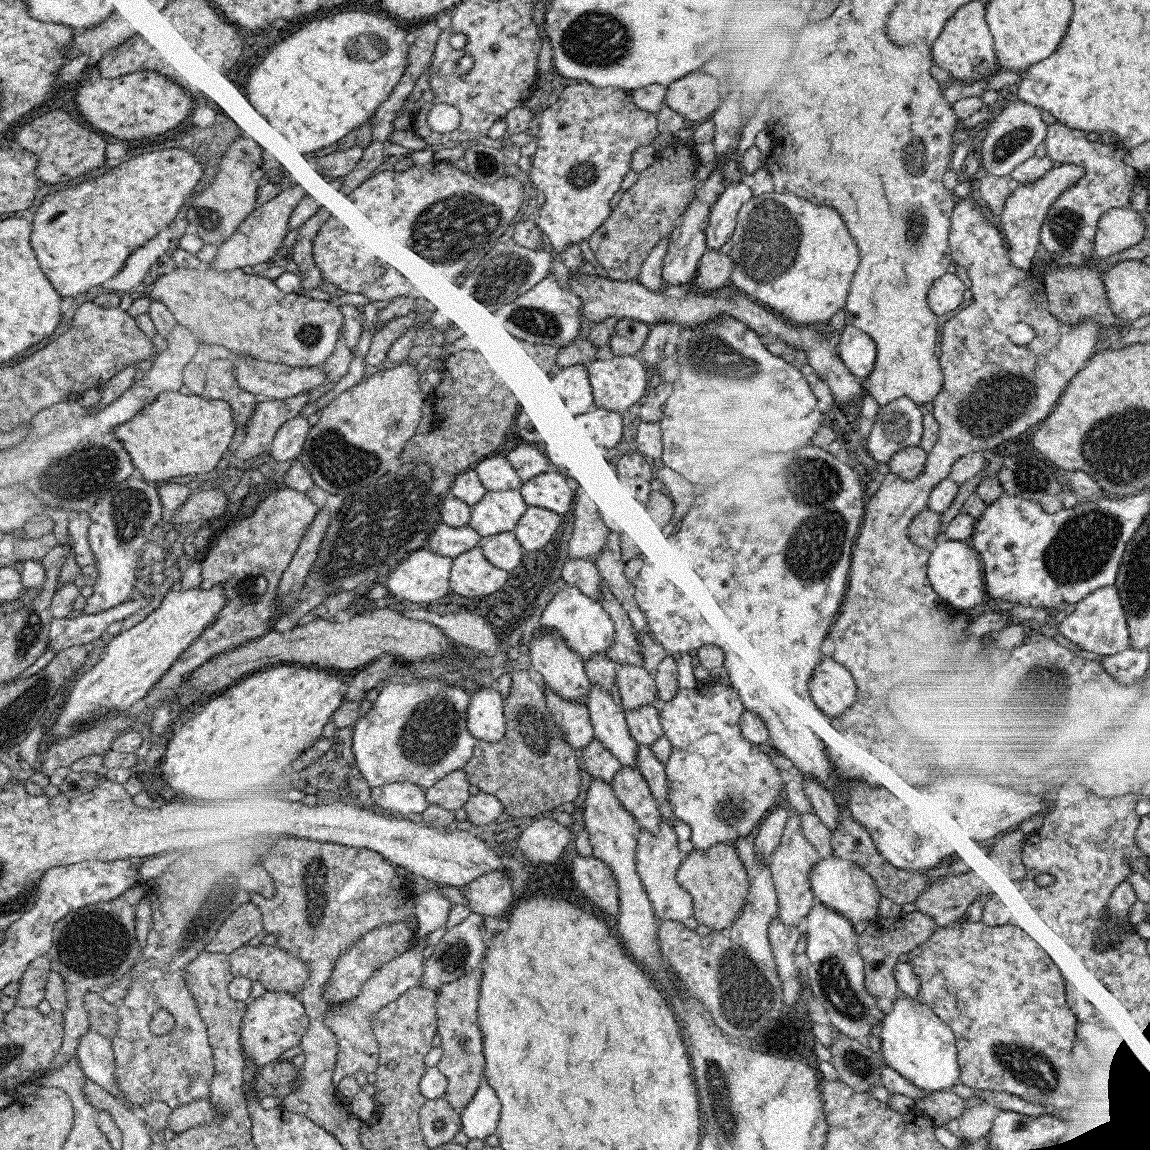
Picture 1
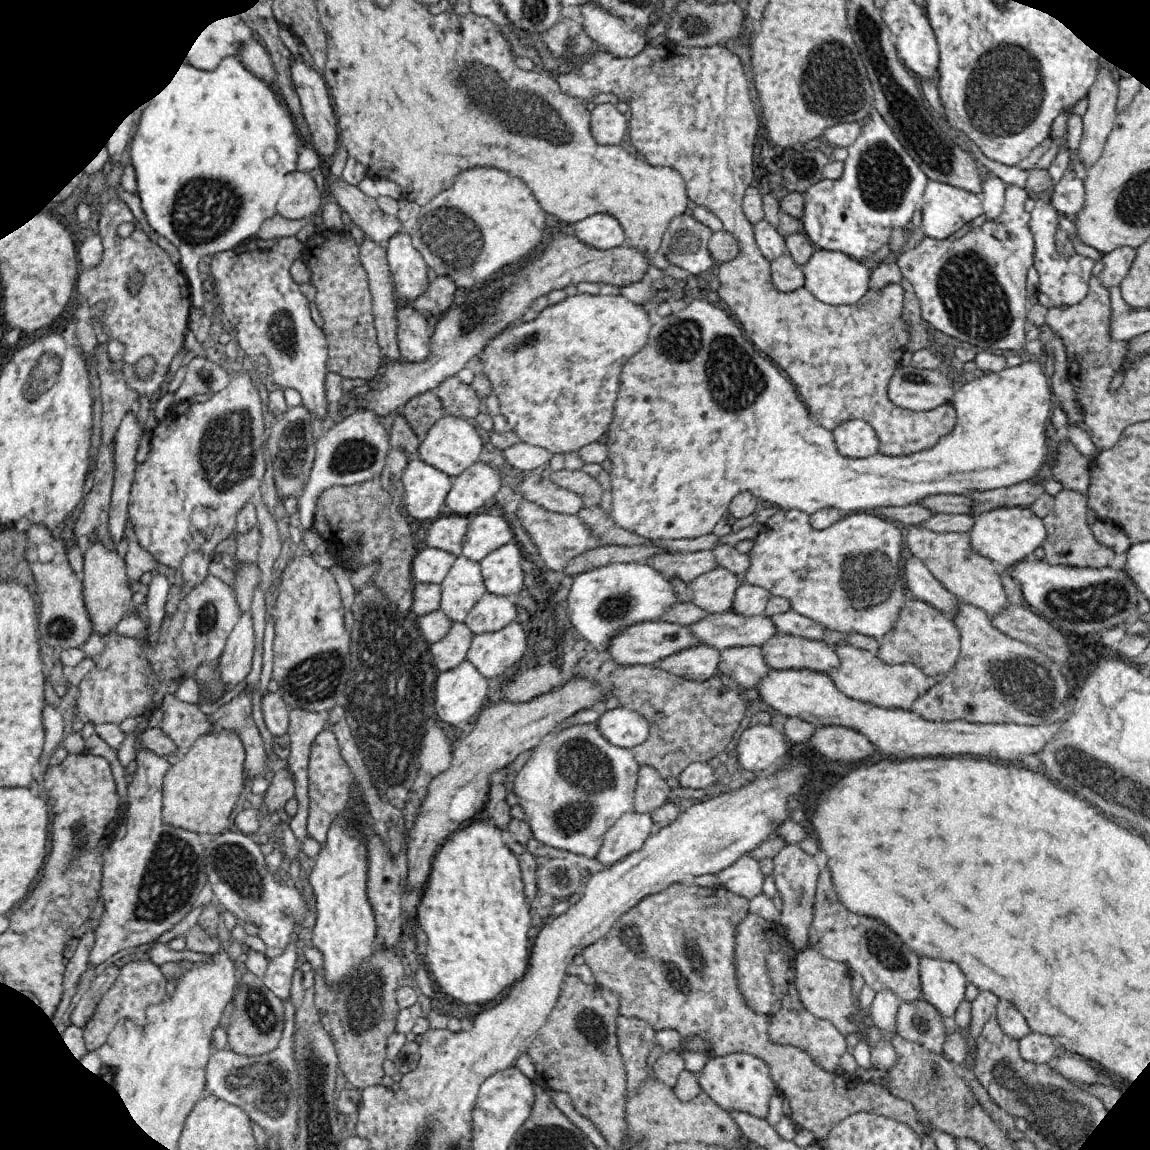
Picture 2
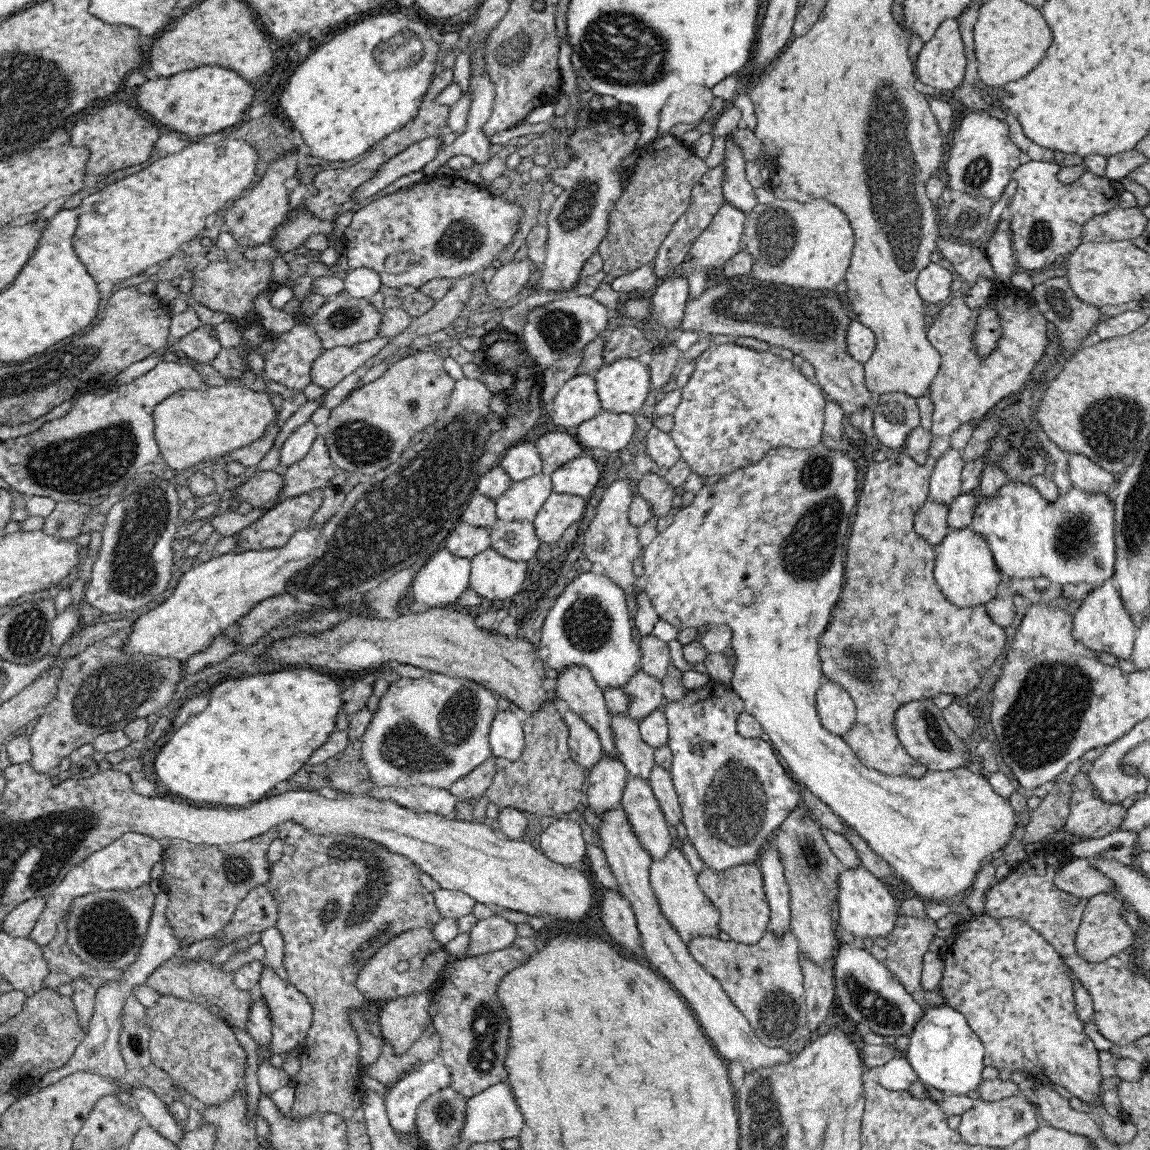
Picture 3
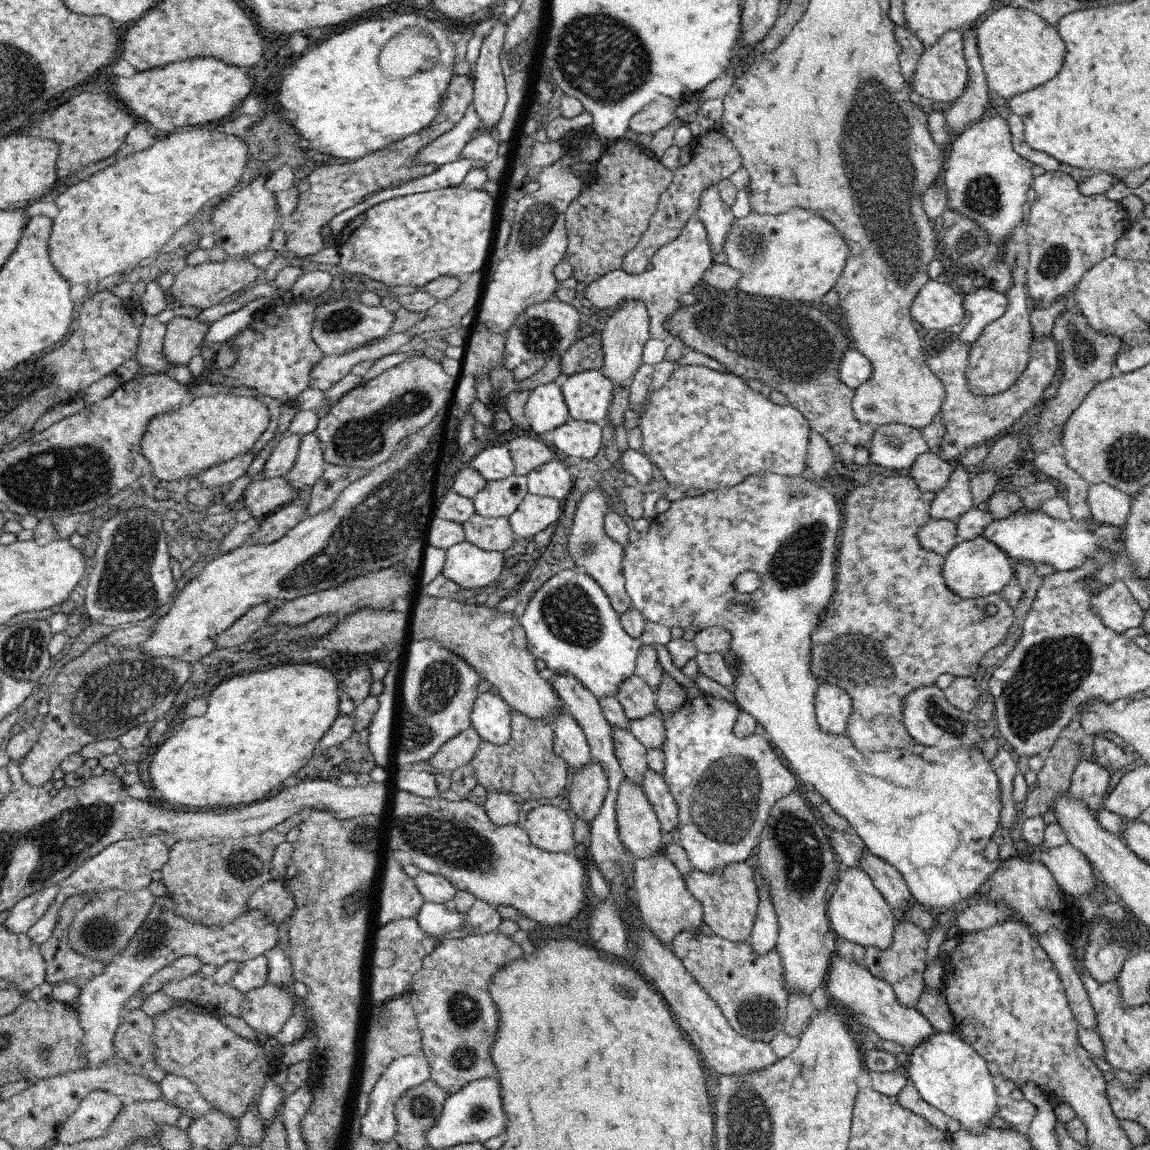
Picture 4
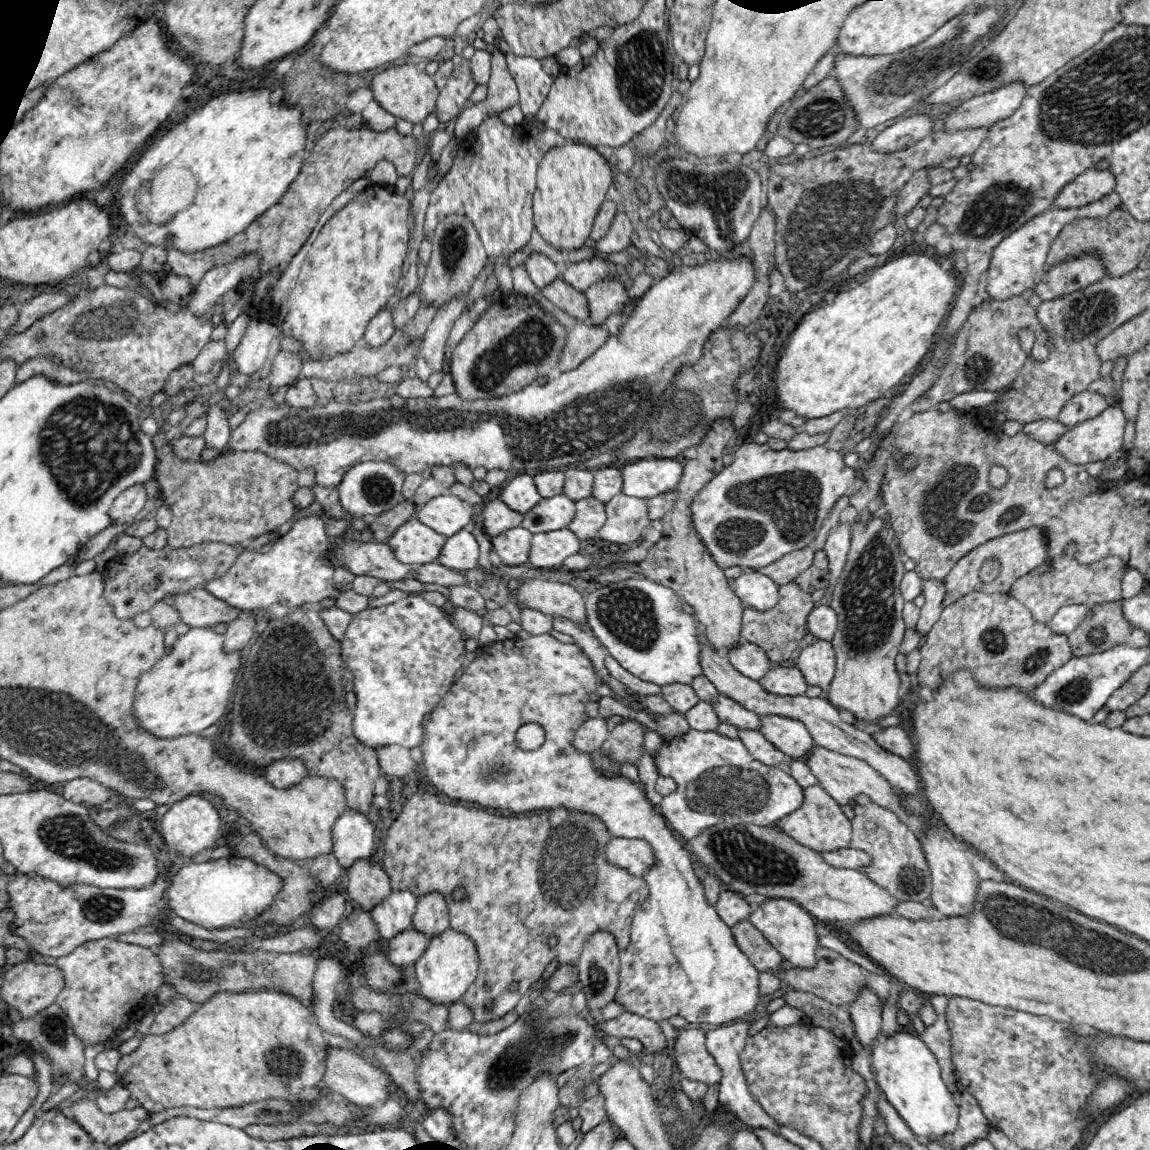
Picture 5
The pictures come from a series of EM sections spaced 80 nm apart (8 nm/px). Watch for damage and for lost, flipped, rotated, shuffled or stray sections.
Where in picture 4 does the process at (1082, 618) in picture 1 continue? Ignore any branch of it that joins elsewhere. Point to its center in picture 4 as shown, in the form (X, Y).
(1114, 606)

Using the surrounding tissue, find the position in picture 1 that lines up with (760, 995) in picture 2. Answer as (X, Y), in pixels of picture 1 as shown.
(356, 983)

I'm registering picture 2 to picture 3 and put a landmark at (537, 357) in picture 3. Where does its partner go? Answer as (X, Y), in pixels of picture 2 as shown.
(365, 488)

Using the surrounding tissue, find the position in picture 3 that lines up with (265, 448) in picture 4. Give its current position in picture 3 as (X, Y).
(275, 441)

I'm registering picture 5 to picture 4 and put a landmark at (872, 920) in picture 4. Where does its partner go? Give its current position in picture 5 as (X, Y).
(783, 936)

